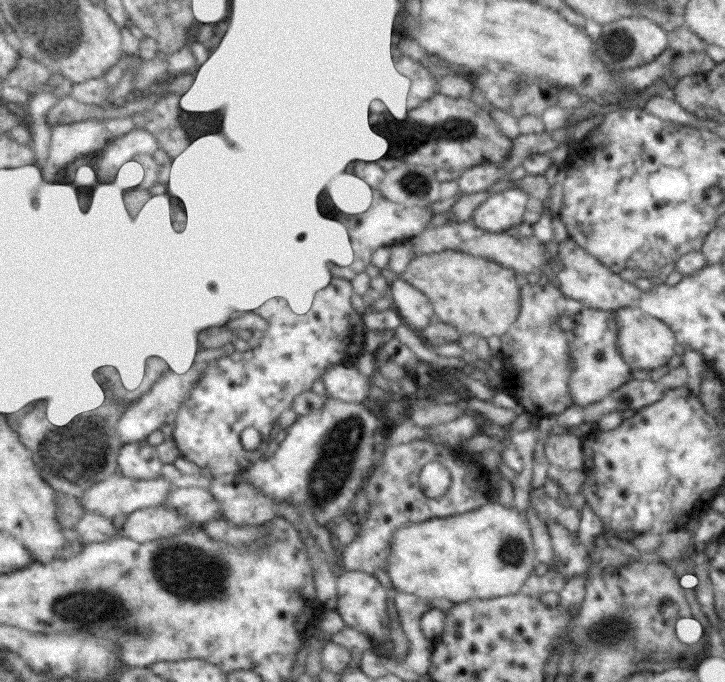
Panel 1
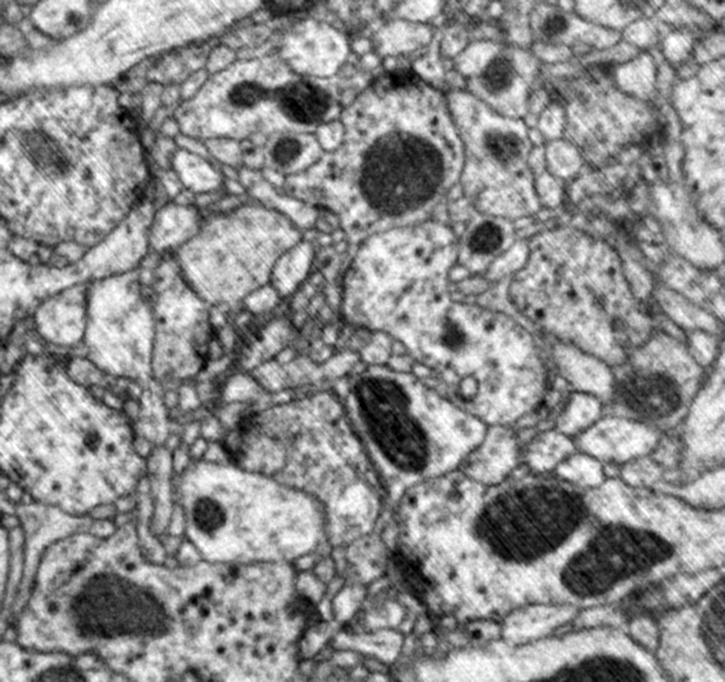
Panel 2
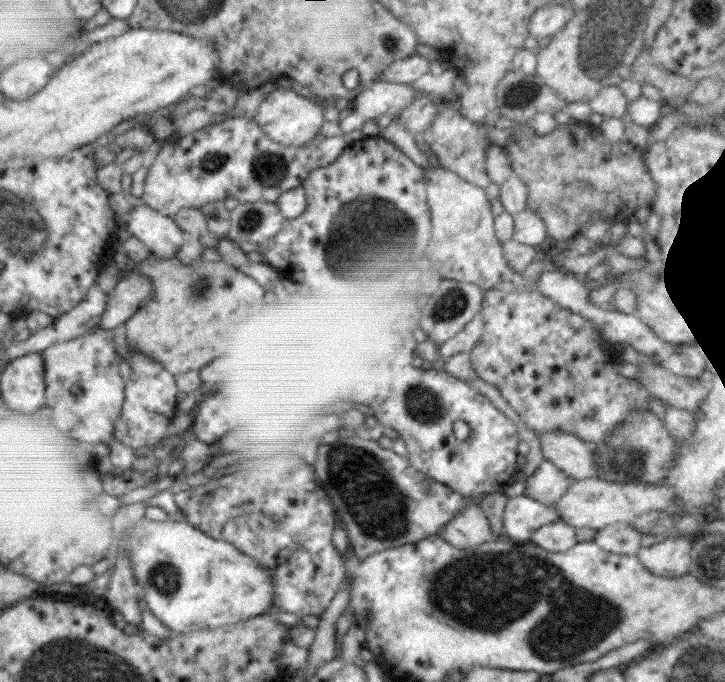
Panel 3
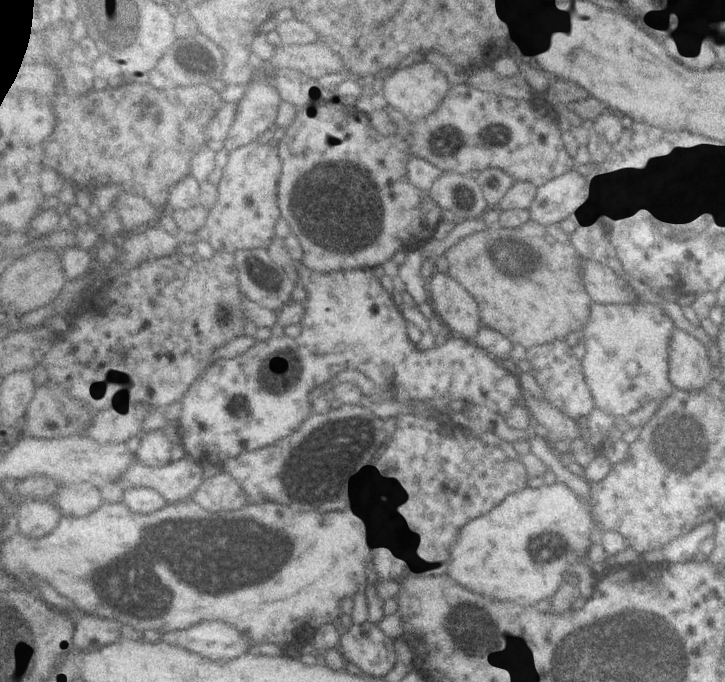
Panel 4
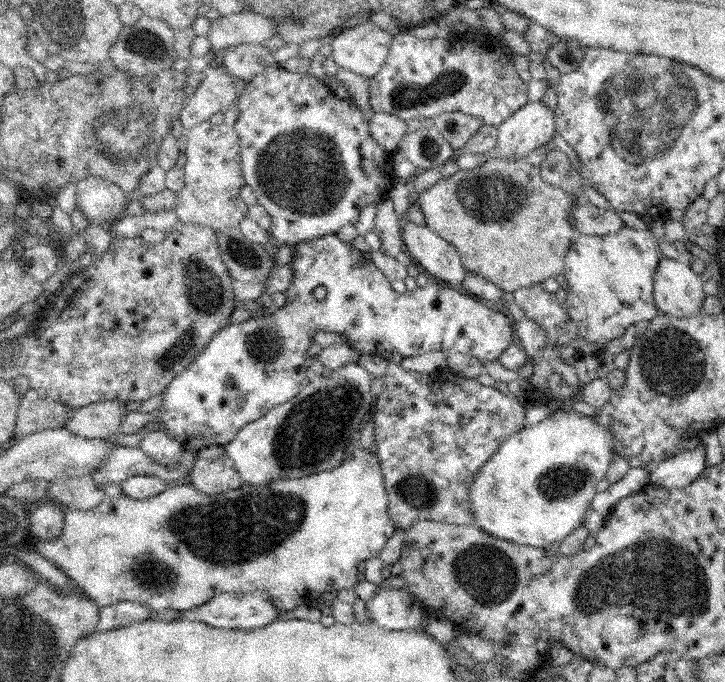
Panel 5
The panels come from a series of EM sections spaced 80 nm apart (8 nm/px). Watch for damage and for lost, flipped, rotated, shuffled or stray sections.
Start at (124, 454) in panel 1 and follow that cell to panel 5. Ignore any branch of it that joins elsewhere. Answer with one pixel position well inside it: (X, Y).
(170, 451)

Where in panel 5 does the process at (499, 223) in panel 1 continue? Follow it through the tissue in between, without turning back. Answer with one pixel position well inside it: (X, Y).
(534, 126)

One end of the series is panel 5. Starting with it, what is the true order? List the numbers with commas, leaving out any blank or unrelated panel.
5, 4, 3, 2, 1

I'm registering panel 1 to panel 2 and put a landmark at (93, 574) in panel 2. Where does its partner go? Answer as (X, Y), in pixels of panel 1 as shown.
(635, 599)

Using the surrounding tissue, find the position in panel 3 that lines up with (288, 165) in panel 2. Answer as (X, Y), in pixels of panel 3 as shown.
(255, 232)

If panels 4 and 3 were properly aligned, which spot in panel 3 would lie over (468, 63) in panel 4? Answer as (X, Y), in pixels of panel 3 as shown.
(245, 93)

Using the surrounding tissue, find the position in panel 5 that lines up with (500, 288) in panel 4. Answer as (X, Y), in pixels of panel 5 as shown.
(474, 233)

